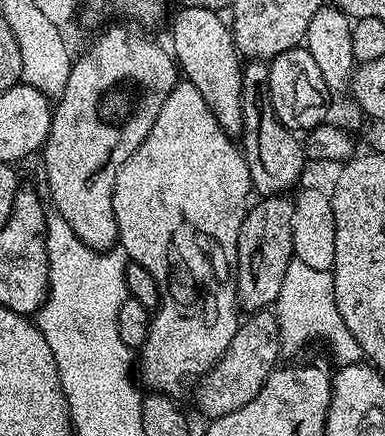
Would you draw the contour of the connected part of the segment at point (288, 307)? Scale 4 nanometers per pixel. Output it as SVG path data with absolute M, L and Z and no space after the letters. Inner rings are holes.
M293 258L286 268L274 313L278 320L280 349L285 357L298 353L311 339L322 338L328 340L339 363L357 364L363 359L361 346L349 335L345 322L338 315L331 271L315 270Z

